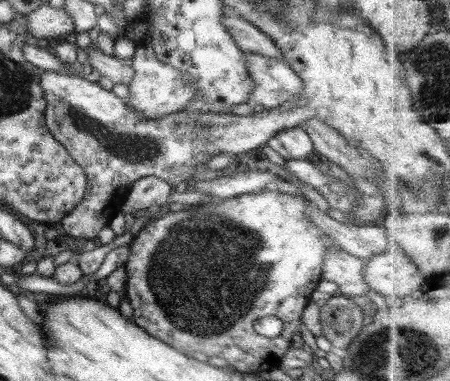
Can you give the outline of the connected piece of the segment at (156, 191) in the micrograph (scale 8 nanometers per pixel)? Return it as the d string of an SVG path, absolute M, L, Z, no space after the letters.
M155 176L142 177L135 180L129 187L120 205L121 213L140 212L151 207L160 205L165 207L168 203L171 186Z

